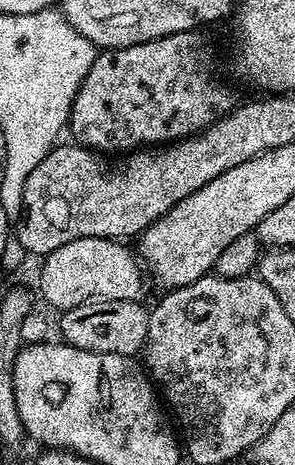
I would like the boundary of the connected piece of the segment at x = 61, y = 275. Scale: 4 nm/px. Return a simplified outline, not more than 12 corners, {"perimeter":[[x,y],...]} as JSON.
{"perimeter":[[105,238],[42,257],[39,292],[66,310],[142,301],[140,257]]}

